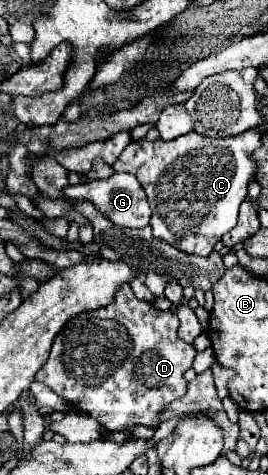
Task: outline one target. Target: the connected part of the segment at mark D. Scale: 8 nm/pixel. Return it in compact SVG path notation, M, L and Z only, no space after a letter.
M123 283L115 293L113 303L85 311L65 323L53 341L47 363L37 371L35 381L45 383L77 411L91 415L109 431L121 431L131 423L141 423L155 429L165 407L187 393L185 371L191 367L195 357L195 347L181 341L177 329L179 319L175 313L159 311L155 305L139 301L133 295L129 283Z

